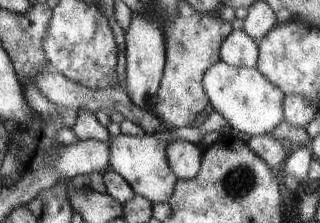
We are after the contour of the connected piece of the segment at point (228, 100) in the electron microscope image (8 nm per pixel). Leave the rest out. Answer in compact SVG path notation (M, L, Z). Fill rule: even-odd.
M216 61L203 74L202 86L210 104L230 124L232 129L246 133L249 138L271 134L283 121L283 92L276 88L256 67L237 67Z

